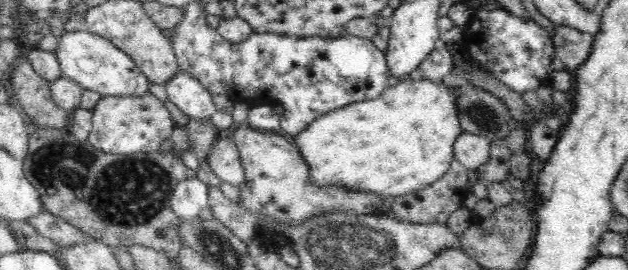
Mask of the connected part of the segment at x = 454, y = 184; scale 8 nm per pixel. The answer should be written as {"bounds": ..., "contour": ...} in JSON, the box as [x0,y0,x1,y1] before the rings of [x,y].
{"bounds":[391,159,469,225],"contour":[[[453,159],[447,175],[443,175],[433,185],[429,185],[425,189],[419,189],[419,191],[415,191],[411,195],[395,197],[391,217],[395,217],[399,221],[405,221],[405,223],[425,223],[425,225],[431,225],[431,223],[439,225],[441,223],[441,225],[445,225],[455,211],[463,209],[463,199],[469,195],[469,189],[467,189],[469,175],[467,173],[469,173],[469,169],[463,167],[457,159]]]}

